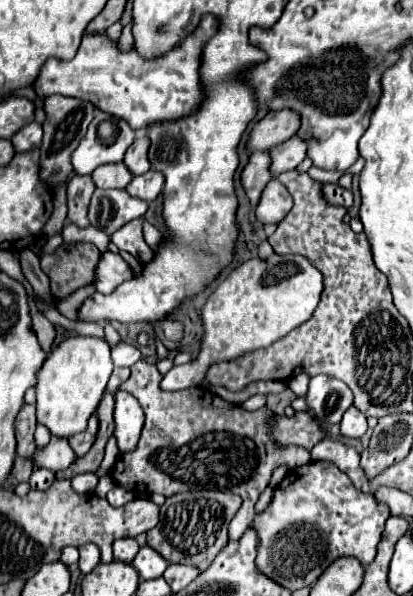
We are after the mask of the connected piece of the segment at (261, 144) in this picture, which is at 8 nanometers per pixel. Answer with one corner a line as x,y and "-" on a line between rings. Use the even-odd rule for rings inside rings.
278,110
278,112
268,112
262,120
256,122
252,128
246,150
256,152
256,150
270,150
276,144
282,144
284,140
292,138
300,128
300,116
290,110

